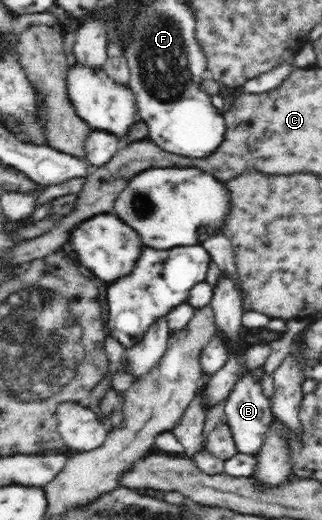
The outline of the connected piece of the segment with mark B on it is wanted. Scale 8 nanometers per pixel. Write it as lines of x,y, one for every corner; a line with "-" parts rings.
244,370
244,373
240,374
240,378
228,395
224,415
224,420
230,426
233,434
238,453
251,456
258,454
260,446
264,442
264,435
272,425
273,414
271,413
270,400
263,396
261,384
253,378
253,374
249,370

